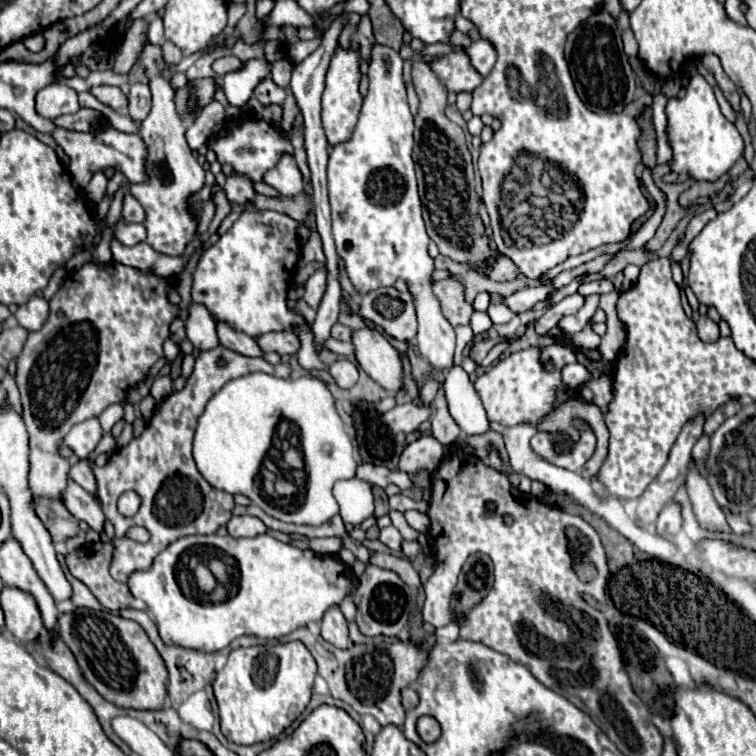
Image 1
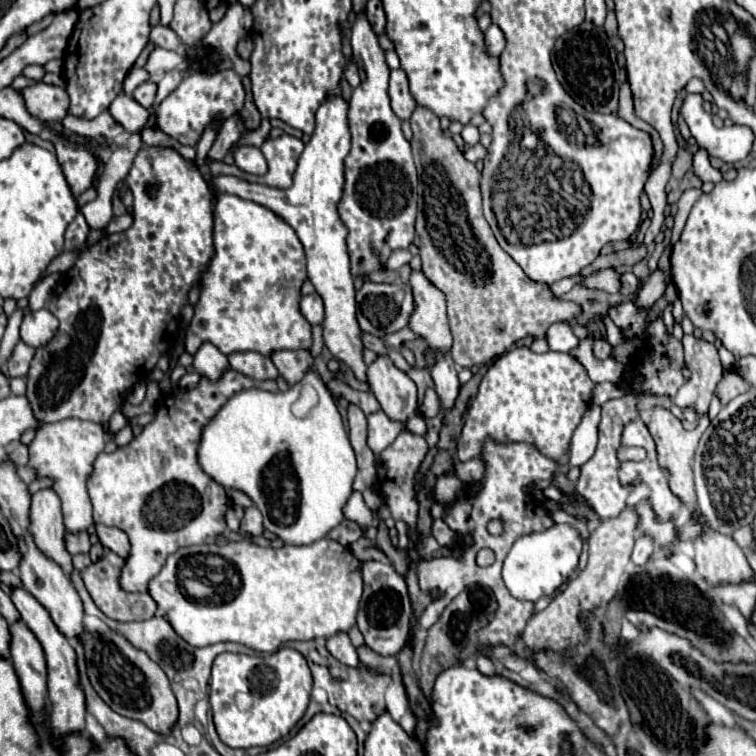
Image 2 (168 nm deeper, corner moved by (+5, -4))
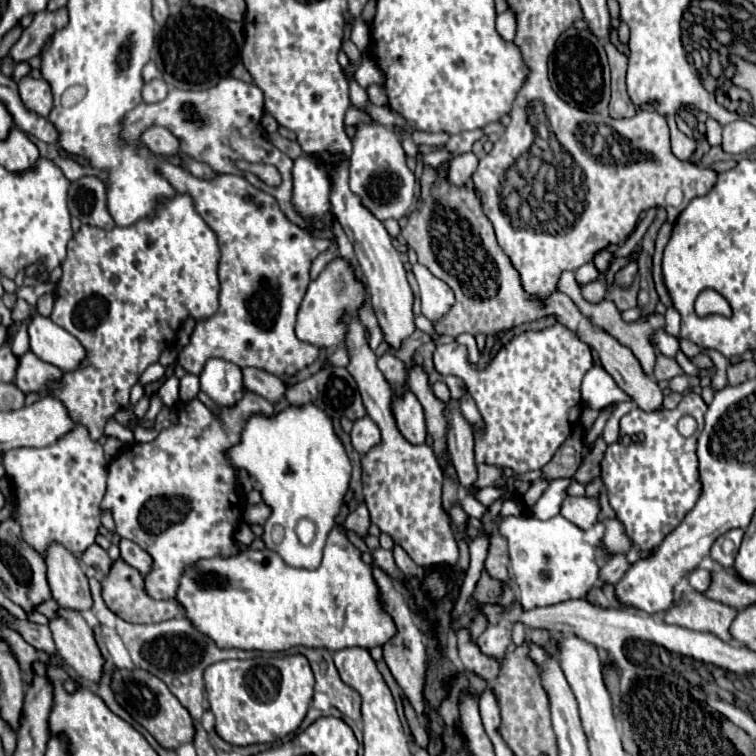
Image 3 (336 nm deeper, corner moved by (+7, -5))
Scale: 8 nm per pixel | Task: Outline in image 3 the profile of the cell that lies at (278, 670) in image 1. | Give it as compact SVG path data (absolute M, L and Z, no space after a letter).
M259 656L251 660L221 660L211 664L205 670L205 690L207 700L211 704L211 712L215 714L215 730L217 734L233 744L233 746L249 746L261 742L275 742L285 738L289 732L297 730L303 722L309 702L313 698L313 672L305 656Z

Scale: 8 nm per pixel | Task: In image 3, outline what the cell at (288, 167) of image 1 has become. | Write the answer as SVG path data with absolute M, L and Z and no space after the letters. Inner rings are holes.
M225 78L217 86L209 90L171 90L165 100L155 104L139 104L135 110L131 110L125 118L123 138L133 140L139 138L141 132L145 132L151 126L163 126L171 130L181 140L181 150L195 158L197 162L203 162L213 168L213 172L221 174L243 174L253 186L269 192L277 198L281 210L285 216L301 226L303 230L311 232L309 220L305 220L299 212L295 212L292 202L293 190L293 160L277 150L269 138L267 132L261 126L263 118L263 92L255 84L245 84L237 78ZM237 160L245 160L251 164L273 164L281 172L281 184L279 186L267 186L263 180L259 180L251 172L241 172L237 168Z

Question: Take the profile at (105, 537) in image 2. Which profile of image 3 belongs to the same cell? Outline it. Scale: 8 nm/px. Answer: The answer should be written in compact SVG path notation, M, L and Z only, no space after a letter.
M121 540L119 548L121 548L121 558L123 558L129 566L137 568L143 576L149 574L149 570L153 568L153 558L149 558L149 554L147 554L145 550L141 550L141 548L139 548L135 542L131 542L131 540Z

